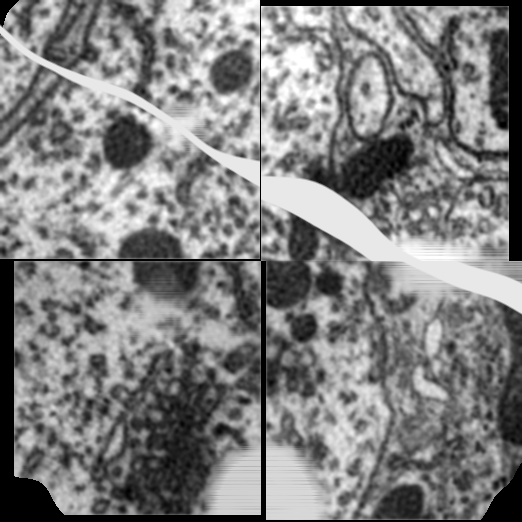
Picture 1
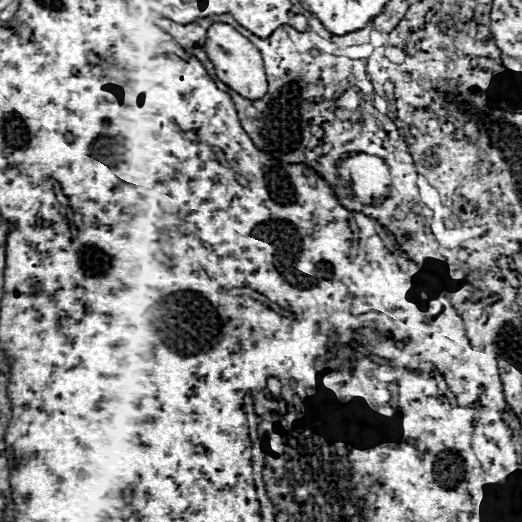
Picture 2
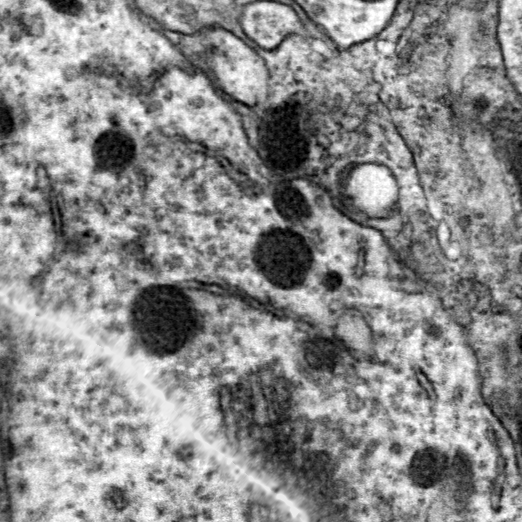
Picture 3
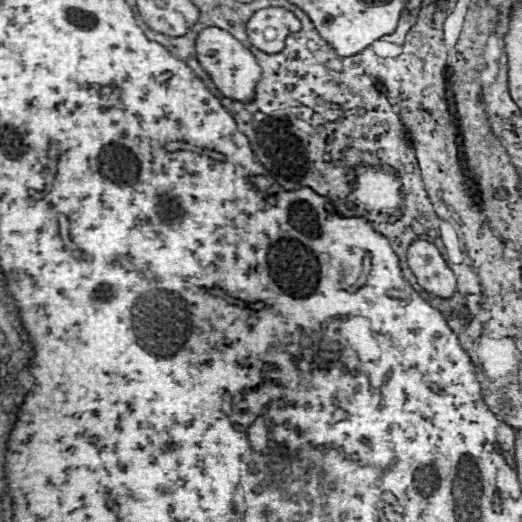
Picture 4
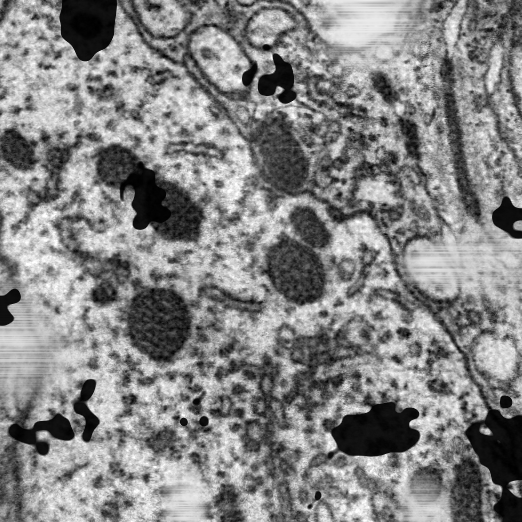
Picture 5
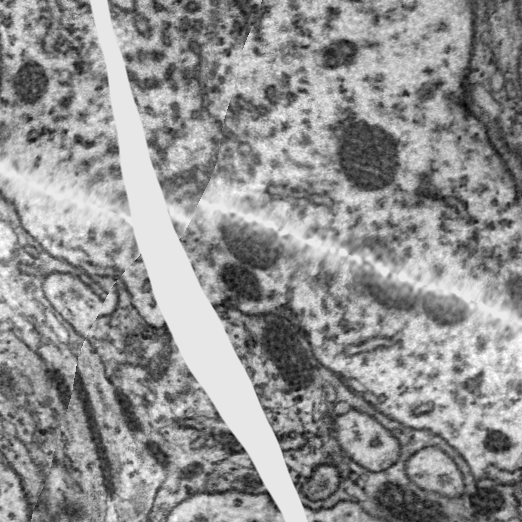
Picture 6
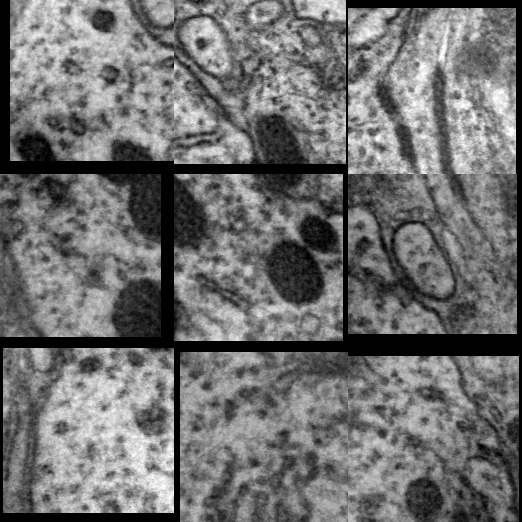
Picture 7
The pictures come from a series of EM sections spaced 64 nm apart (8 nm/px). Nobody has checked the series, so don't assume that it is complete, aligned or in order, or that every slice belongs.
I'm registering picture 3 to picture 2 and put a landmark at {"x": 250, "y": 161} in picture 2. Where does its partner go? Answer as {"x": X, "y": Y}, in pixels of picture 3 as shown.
{"x": 257, "y": 172}

